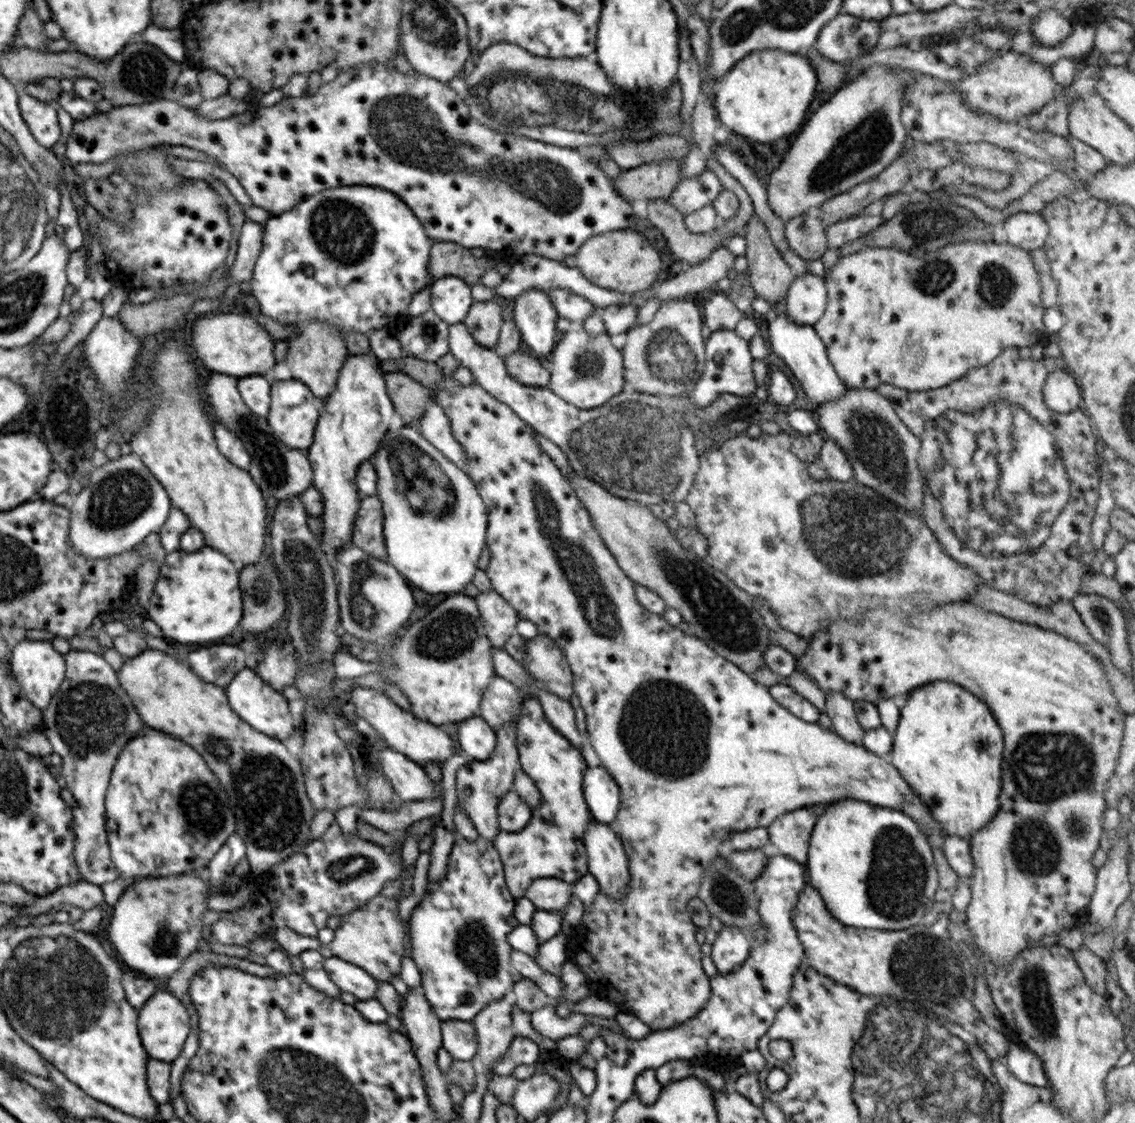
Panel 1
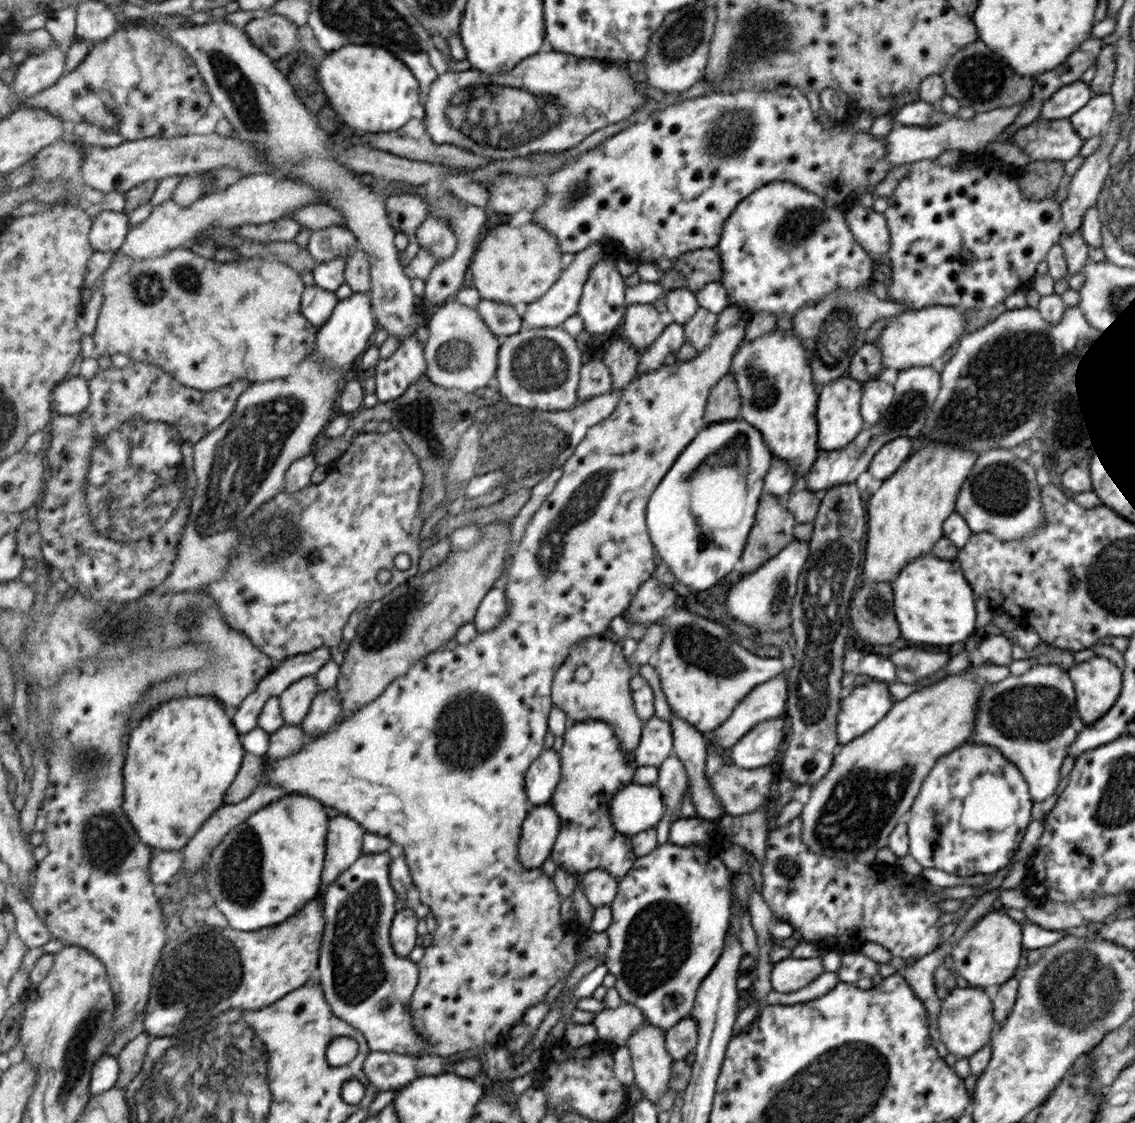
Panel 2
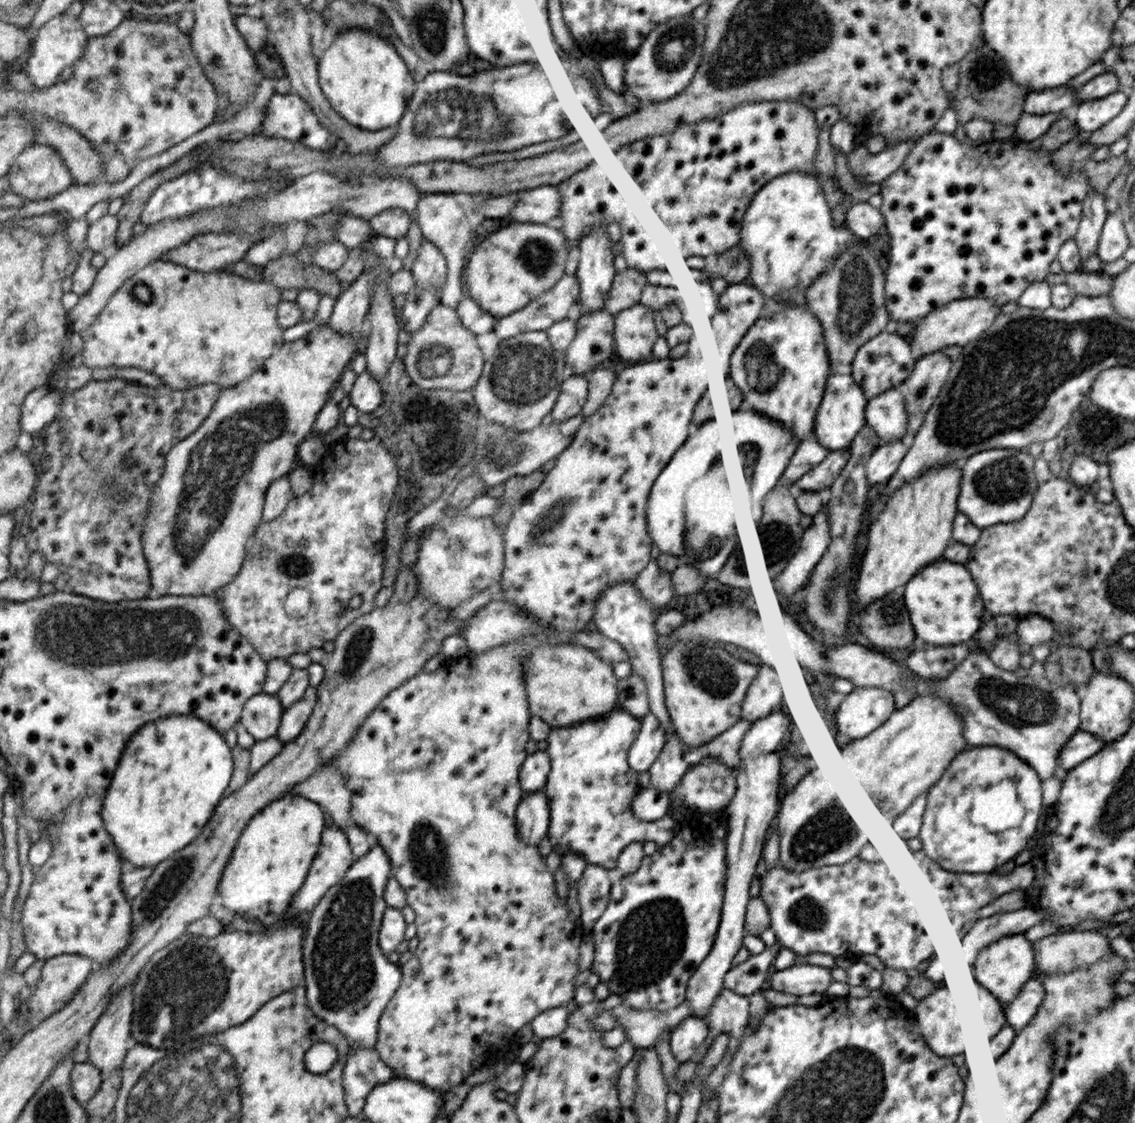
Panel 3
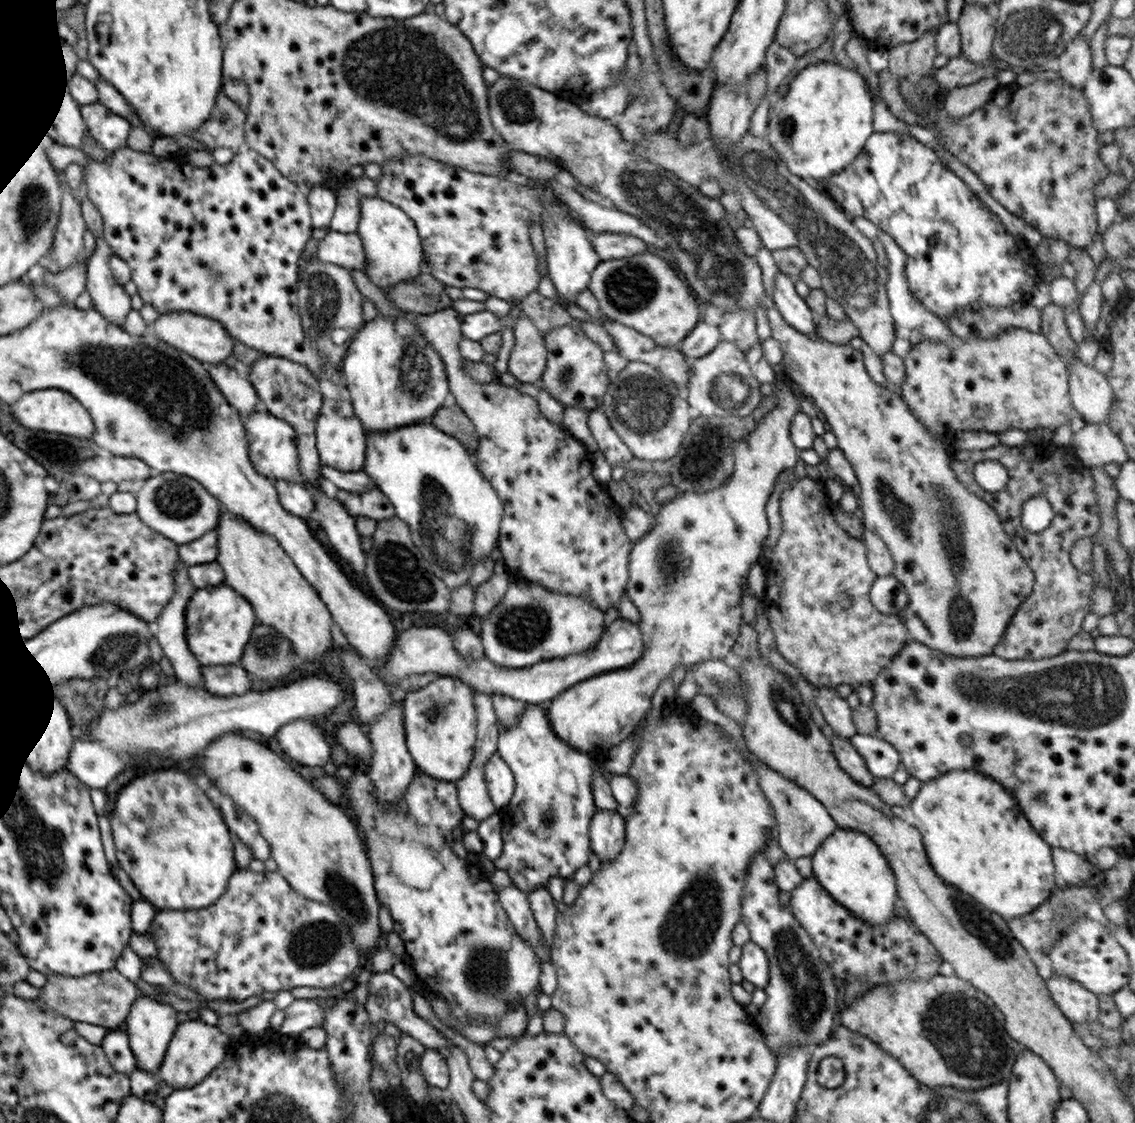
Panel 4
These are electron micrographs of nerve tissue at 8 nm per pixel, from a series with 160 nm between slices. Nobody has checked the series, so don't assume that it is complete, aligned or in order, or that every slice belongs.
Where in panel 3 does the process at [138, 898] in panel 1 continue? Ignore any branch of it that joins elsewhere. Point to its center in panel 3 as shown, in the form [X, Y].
[1003, 968]

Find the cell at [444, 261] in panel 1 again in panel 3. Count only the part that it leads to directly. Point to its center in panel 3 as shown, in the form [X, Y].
[733, 265]

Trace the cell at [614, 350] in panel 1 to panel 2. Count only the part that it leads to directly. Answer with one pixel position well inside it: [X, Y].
[538, 368]

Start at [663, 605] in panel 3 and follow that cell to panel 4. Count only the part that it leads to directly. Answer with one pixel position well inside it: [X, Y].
[487, 597]

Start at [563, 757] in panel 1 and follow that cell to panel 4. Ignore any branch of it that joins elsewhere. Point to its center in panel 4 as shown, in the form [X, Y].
[553, 800]

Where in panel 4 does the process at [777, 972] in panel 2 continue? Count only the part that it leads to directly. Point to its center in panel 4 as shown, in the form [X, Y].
[300, 1015]

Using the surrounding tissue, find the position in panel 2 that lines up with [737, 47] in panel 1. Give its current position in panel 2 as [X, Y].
[397, 47]

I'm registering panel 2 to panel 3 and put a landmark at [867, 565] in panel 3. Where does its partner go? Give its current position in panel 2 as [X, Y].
[857, 569]

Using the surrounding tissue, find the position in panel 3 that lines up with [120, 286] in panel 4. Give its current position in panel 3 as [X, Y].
[1067, 267]

